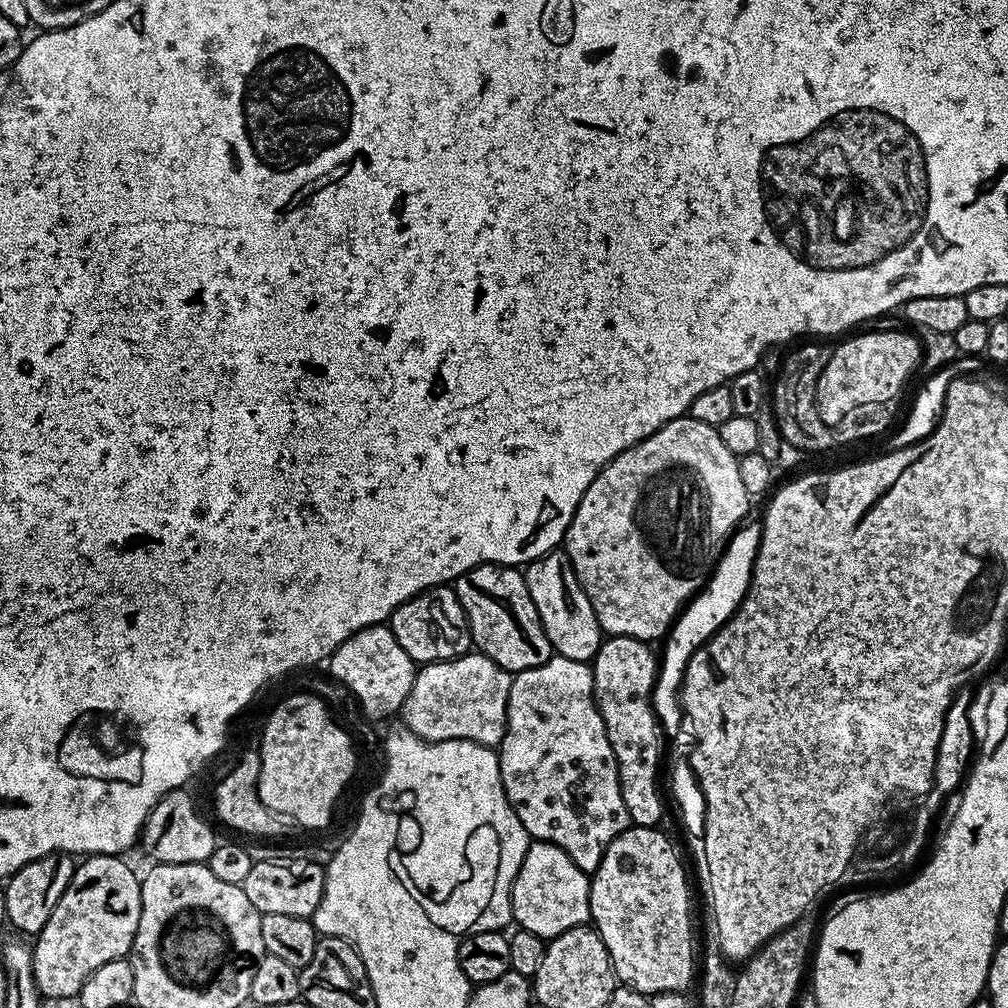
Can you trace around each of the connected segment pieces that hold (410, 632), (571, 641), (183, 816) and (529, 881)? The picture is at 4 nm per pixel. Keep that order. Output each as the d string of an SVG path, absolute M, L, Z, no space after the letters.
M452 586L427 588L413 600L398 605L390 617L390 627L394 638L398 638L398 646L402 646L408 657L420 666L439 664L441 660L456 660L460 656L467 656L473 647L468 616Z
M547 552L527 565L523 573L530 598L538 610L538 618L542 622L546 638L552 644L553 653L571 660L591 661L600 649L602 629L594 614L594 606L590 606L590 598L586 598L586 590L582 590L574 574L574 566L567 552Z
M188 790L168 792L152 808L144 824L142 845L158 864L203 864L211 861L218 847L218 839L212 828L200 817L196 804Z
M544 840L529 843L526 858L512 883L512 918L523 931L551 938L589 923L590 876L558 846Z

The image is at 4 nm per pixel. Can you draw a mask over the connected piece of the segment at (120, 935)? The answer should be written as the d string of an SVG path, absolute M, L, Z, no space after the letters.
M89 855L76 865L70 886L58 898L50 922L42 926L35 937L36 944L31 945L33 976L41 997L49 996L52 1000L64 1000L67 996L79 997L82 986L106 962L123 960L131 953L132 943L138 930L138 918L142 914L142 894L140 893L141 877L120 856Z

